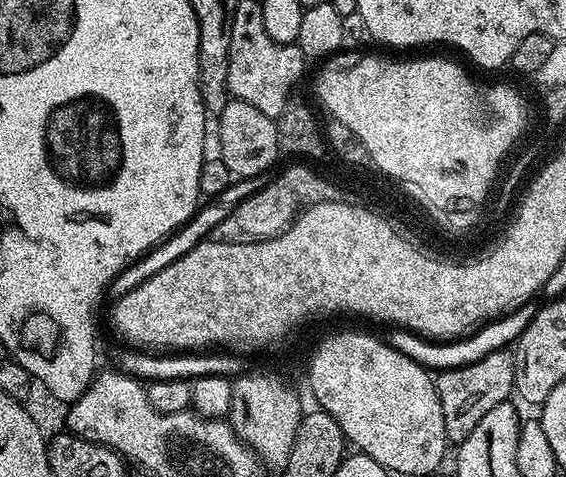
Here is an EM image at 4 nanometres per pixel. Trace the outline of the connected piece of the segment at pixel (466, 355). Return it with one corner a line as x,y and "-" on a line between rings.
533,303
525,304
525,306
518,308
512,314
501,316
499,320
493,320
490,324
486,324
483,328
470,333
469,336
461,340
439,342
424,336
419,336
417,332
411,332
409,330
390,330
390,333
385,333
384,339
388,346
392,346
400,354
412,358
416,363
425,366
427,369
441,370
443,368
458,368
462,364
476,362
490,352
496,352
513,345
517,341
518,335
528,326
528,322
532,322
534,309
535,305

